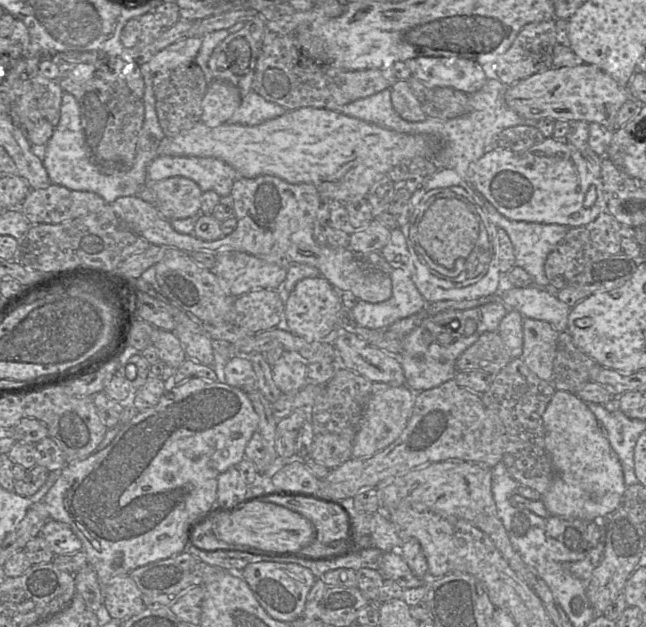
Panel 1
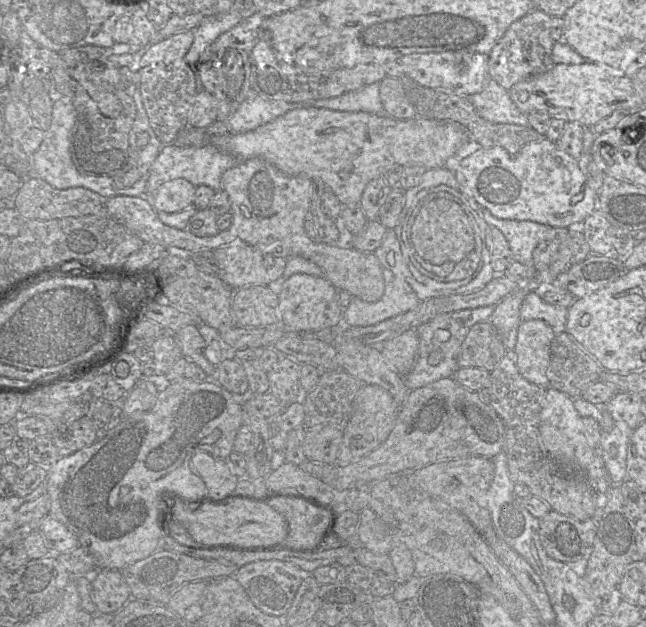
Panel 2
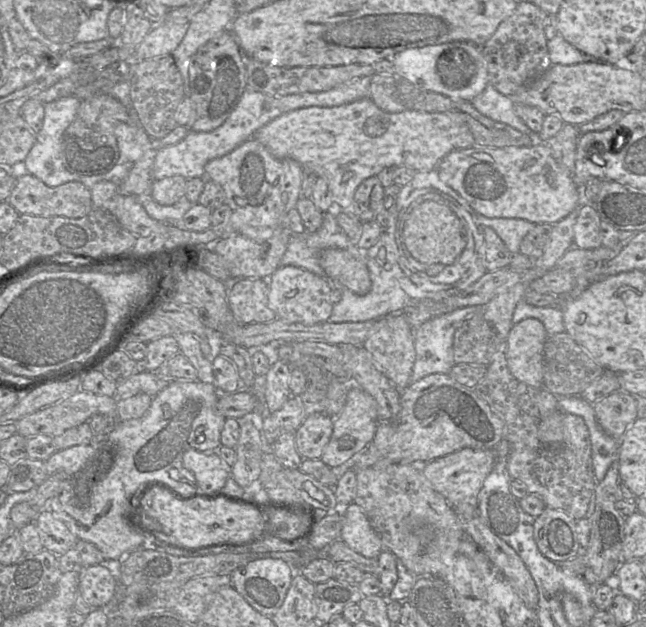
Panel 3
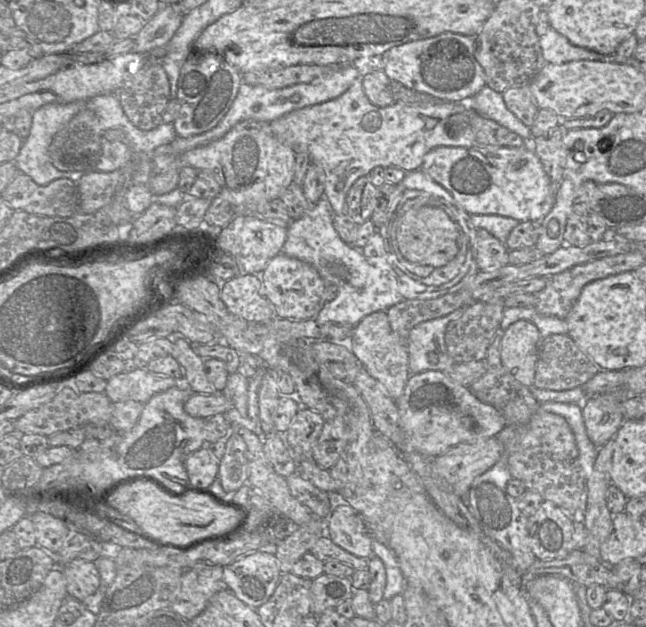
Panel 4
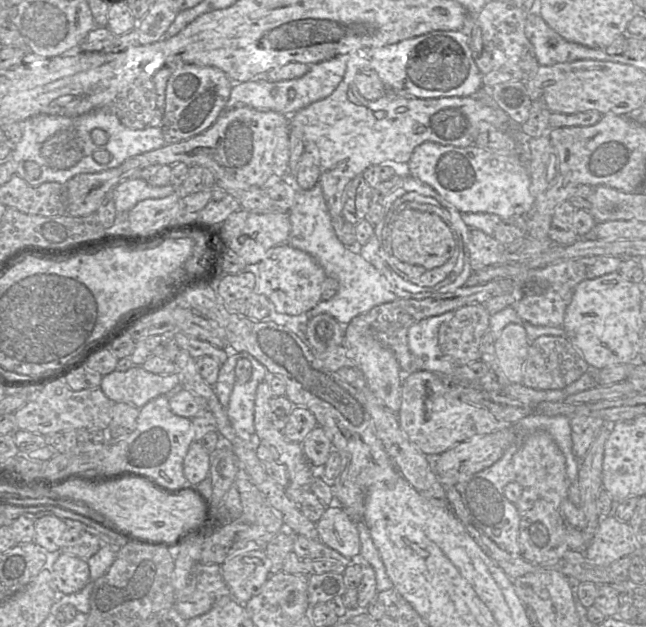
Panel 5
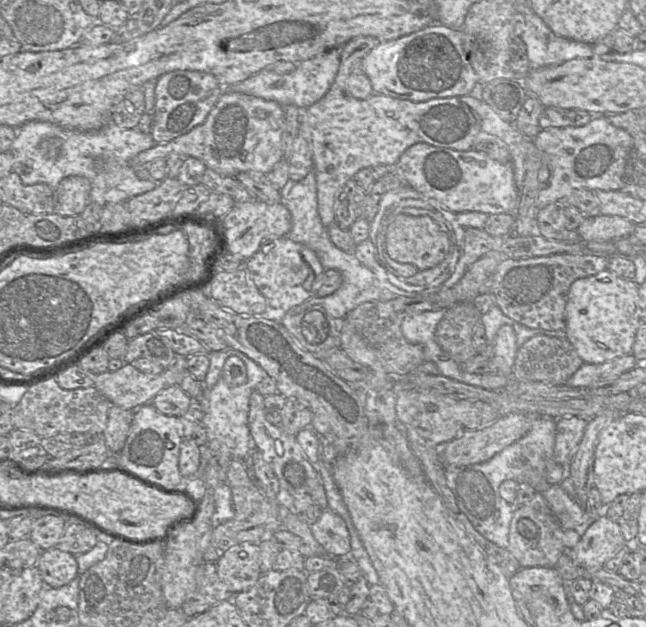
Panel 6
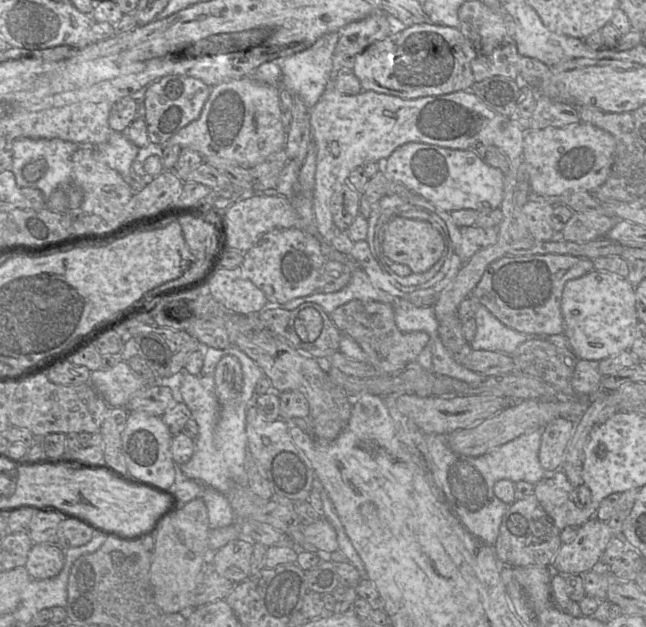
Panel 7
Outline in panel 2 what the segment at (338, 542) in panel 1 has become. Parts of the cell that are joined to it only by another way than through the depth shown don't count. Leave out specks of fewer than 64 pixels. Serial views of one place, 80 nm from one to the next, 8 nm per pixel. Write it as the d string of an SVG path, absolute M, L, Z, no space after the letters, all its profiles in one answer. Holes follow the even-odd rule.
M271 497L267 504L287 520L289 532L281 546L292 551L317 549L335 516L330 506L300 497Z

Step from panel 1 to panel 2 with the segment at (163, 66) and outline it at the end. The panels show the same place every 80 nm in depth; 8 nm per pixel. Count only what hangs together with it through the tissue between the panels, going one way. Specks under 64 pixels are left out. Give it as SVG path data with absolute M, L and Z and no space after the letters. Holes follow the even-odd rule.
M187 31L150 43L144 48L140 68L155 63L170 64L176 60L184 60L193 40L193 31Z

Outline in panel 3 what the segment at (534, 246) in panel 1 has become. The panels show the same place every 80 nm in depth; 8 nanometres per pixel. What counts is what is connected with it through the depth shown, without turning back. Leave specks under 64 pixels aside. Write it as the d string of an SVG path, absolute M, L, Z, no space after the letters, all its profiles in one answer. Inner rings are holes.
M469 204L469 213L473 215L475 222L480 225L490 227L498 234L504 242L510 253L520 252L520 244L527 233L534 227L531 223L524 219L517 218L488 218L476 212Z

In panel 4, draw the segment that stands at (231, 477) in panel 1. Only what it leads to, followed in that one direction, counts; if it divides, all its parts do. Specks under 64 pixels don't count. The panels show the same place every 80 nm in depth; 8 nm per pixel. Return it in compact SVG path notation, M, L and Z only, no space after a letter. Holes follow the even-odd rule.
M202 447L183 458L190 486L206 490L217 479L220 460L207 448Z

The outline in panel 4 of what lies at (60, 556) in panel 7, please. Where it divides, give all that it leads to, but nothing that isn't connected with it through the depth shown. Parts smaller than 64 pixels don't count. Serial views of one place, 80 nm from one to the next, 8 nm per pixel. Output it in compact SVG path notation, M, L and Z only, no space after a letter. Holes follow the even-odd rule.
M75 559L61 568L68 596L82 602L100 587L100 575L93 562Z

